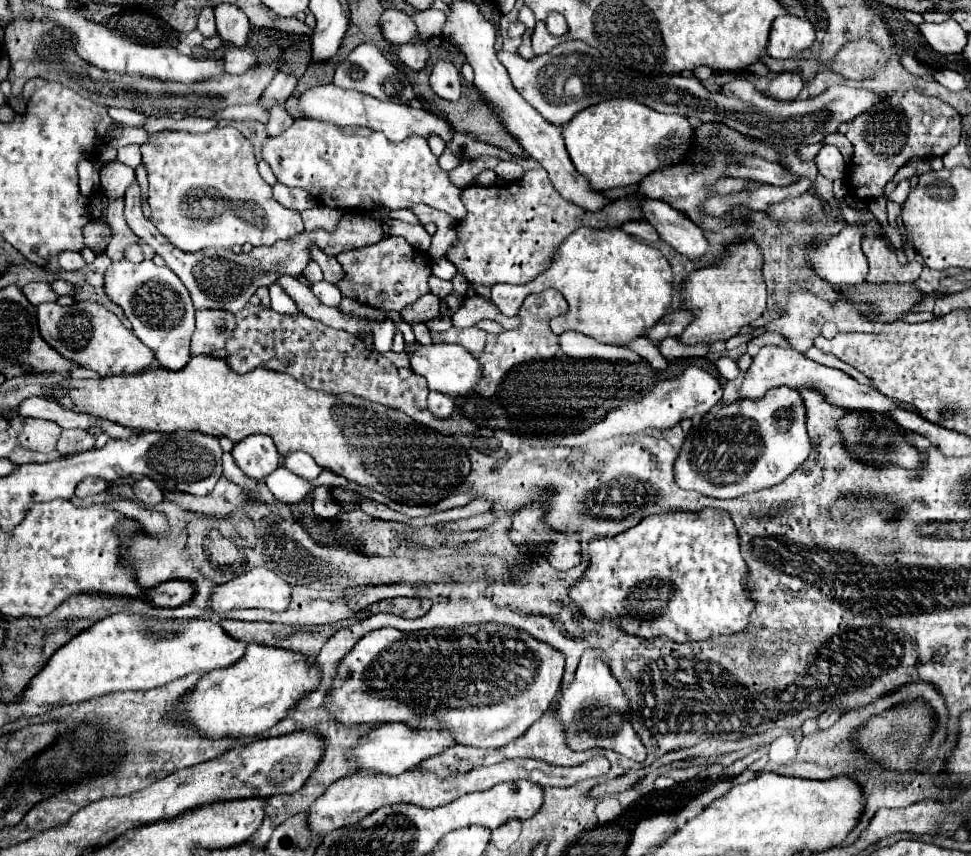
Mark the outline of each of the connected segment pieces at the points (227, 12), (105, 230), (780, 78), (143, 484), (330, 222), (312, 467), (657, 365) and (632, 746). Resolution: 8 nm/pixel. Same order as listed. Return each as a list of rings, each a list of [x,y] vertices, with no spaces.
[[[225,3],[217,5],[215,7],[215,19],[217,19],[217,33],[225,43],[231,43],[235,47],[247,45],[251,23],[239,7],[225,5]]]
[[[91,221],[87,227],[83,228],[83,237],[85,245],[93,252],[105,252],[112,232],[108,224],[100,224]]]
[[[799,69],[795,71],[783,71],[779,73],[771,83],[769,83],[769,97],[777,99],[777,101],[793,101],[797,99],[797,95],[801,93],[801,89],[805,87],[805,81],[799,73]]]
[[[143,477],[143,479],[135,481],[133,491],[135,491],[137,499],[145,505],[157,505],[157,503],[163,501],[163,493],[161,493],[159,485],[155,481],[151,481],[149,477]]]
[[[315,207],[315,209],[305,209],[301,215],[305,221],[305,231],[313,231],[313,229],[333,231],[343,213],[340,210],[327,209],[327,207]]]
[[[295,451],[287,457],[283,457],[283,467],[287,467],[291,473],[295,473],[297,477],[305,479],[305,481],[311,481],[311,479],[317,479],[321,475],[321,467],[315,463],[315,459],[311,459],[307,453],[303,451]]]
[[[639,337],[628,344],[621,345],[639,354],[656,370],[665,370],[668,366],[667,360],[660,354],[657,347],[650,339],[647,339],[647,337]]]
[[[587,649],[581,655],[573,683],[563,687],[561,695],[555,701],[555,713],[567,735],[565,745],[571,751],[585,751],[585,749],[601,747],[601,749],[611,749],[615,753],[621,753],[637,763],[645,761],[647,749],[637,737],[629,721],[627,695],[623,693],[619,681],[613,677],[607,665],[607,657],[603,657],[597,649]]]

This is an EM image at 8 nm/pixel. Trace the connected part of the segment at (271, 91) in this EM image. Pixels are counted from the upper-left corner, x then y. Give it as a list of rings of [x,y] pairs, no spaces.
[[[277,73],[277,75],[273,77],[273,81],[267,85],[267,89],[265,89],[263,97],[261,97],[261,105],[263,105],[265,109],[271,109],[271,107],[277,105],[277,103],[285,103],[285,101],[291,97],[295,85],[297,85],[297,79],[295,79],[293,75]]]

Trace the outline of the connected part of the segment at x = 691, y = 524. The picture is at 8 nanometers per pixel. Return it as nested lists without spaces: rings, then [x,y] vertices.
[[[705,509],[701,513],[677,513],[677,511],[671,511],[671,513],[665,513],[665,515],[651,515],[647,519],[643,519],[639,525],[627,529],[625,533],[621,535],[615,535],[615,537],[605,537],[605,539],[595,539],[591,545],[589,545],[589,551],[591,551],[591,563],[589,563],[589,569],[585,571],[585,577],[571,587],[571,599],[583,609],[585,617],[587,619],[593,619],[593,621],[601,621],[603,617],[613,617],[613,619],[619,619],[621,621],[621,627],[625,633],[629,635],[637,635],[637,637],[659,637],[659,635],[665,635],[673,641],[701,641],[701,639],[711,639],[711,637],[717,637],[717,635],[733,635],[733,633],[739,633],[747,627],[749,623],[749,615],[751,615],[751,609],[755,607],[755,601],[749,597],[747,589],[745,589],[745,581],[747,581],[747,565],[741,557],[741,551],[739,551],[739,537],[735,533],[735,525],[731,521],[731,517],[727,513],[719,513],[719,511],[713,511],[713,509]]]

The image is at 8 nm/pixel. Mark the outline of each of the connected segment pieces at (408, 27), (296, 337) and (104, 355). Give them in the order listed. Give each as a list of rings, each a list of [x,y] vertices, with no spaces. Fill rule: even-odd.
[[[385,9],[379,19],[379,25],[381,25],[383,37],[395,45],[407,43],[417,33],[417,27],[411,21],[411,17],[397,9]]]
[[[263,309],[239,321],[237,329],[227,341],[227,363],[237,373],[247,373],[257,367],[273,369],[295,377],[311,389],[325,393],[353,393],[385,407],[395,407],[407,413],[411,419],[449,433],[475,433],[475,423],[467,417],[457,415],[449,419],[437,419],[427,409],[427,383],[419,375],[401,379],[397,367],[377,351],[371,351],[365,343],[347,331],[331,329],[305,315],[281,315],[273,309]]]
[[[83,301],[71,307],[61,307],[59,303],[41,303],[37,305],[37,323],[43,339],[53,349],[79,367],[93,369],[99,375],[139,373],[155,359],[151,349],[145,347],[131,329],[123,327],[123,323],[111,311],[97,303]]]

